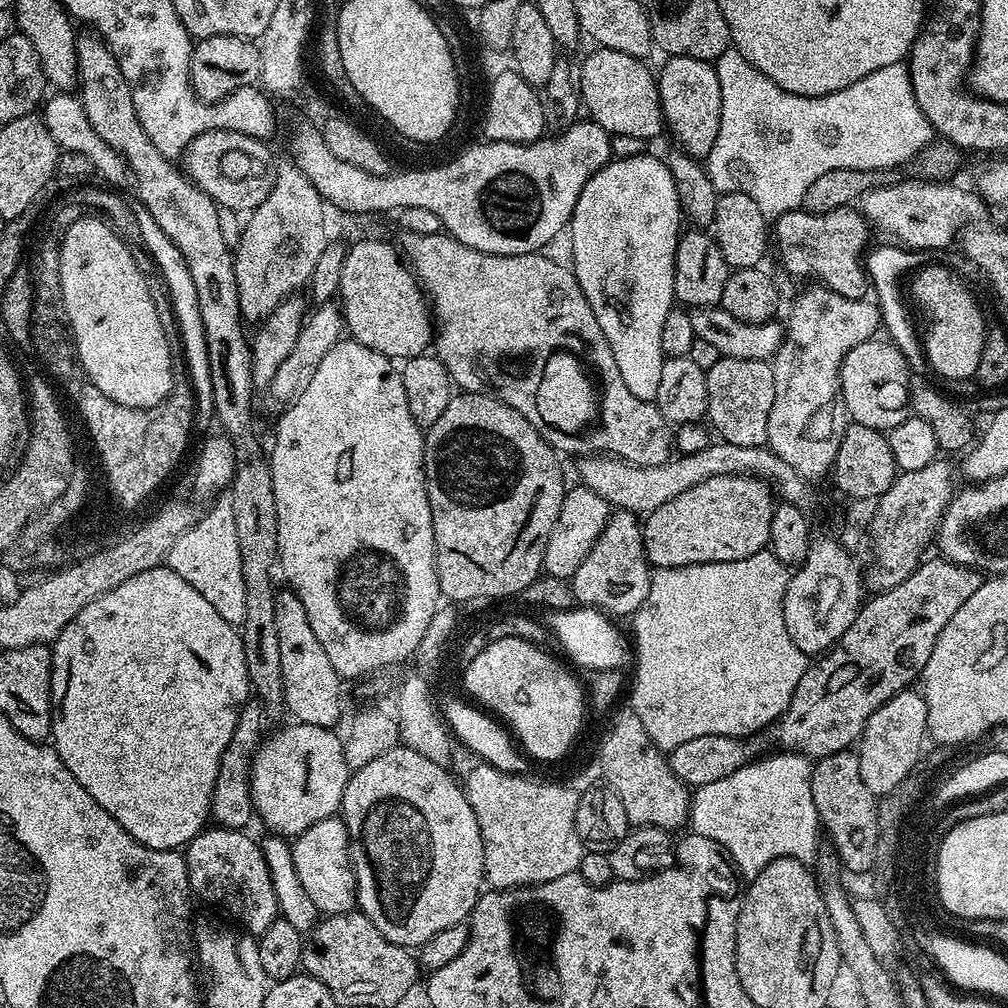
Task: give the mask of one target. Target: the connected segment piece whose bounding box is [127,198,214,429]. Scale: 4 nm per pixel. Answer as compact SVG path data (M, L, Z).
M132 198L127 201L129 213L134 221L134 227L140 231L140 236L144 239L144 248L152 255L155 271L160 273L165 279L166 286L169 287L172 308L176 312L176 323L180 326L180 342L182 345L182 356L188 359L186 371L192 385L192 394L196 397L196 410L194 413L194 424L197 429L204 428L214 420L212 407L214 406L214 394L212 393L212 383L210 382L210 362L208 361L208 351L206 350L206 338L202 330L202 318L198 314L198 294L194 290L194 282L190 278L190 270L178 254L178 246L166 238L162 226L150 218L150 210L139 198Z

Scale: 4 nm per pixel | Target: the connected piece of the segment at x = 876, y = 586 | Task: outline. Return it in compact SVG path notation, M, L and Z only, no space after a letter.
M937 458L931 460L926 466L922 466L922 470L910 470L909 472L900 472L896 477L896 481L890 486L890 490L886 490L886 494L882 494L875 501L874 507L876 507L876 513L872 516L872 536L870 532L870 548L872 544L872 565L869 566L868 570L866 568L866 584L867 587L872 590L883 590L885 588L893 588L898 586L902 582L906 582L906 578L910 578L910 574L922 563L922 557L925 555L924 547L928 543L933 543L934 537L937 535L938 529L940 527L940 520L944 517L944 511L948 509L948 504L952 501L954 495L954 487L952 488L952 472L954 476L954 468L947 464L944 458Z

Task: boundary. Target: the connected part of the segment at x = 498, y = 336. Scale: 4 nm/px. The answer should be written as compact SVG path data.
M405 231L402 236L404 237L401 238L400 244L398 243L399 251L402 253L408 267L416 275L416 279L419 280L424 295L428 297L431 311L434 313L435 323L438 325L434 332L435 355L444 364L448 375L451 376L451 383L457 389L466 392L486 392L497 396L499 400L506 402L514 410L518 410L518 414L522 414L522 418L526 418L526 422L530 422L530 426L534 426L534 430L538 430L538 434L542 434L545 442L557 450L579 446L580 440L578 437L563 436L560 433L567 430L568 424L576 424L577 430L582 435L588 436L588 444L592 447L589 449L593 453L618 456L620 459L629 460L629 462L638 466L658 466L659 464L665 464L670 459L674 452L673 429L653 401L643 401L642 398L636 398L626 388L626 383L622 380L622 374L619 373L618 365L614 362L614 356L611 353L610 344L606 340L606 335L598 326L598 321L590 308L590 303L586 300L586 296L583 294L571 267L565 266L563 268L558 261L544 256L548 254L541 254L540 252L518 254L517 256L491 256L485 252L474 250L447 234L416 234Z

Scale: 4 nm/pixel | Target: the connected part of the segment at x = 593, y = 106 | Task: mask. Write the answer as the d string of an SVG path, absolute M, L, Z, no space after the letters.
M597 47L578 68L580 99L587 115L612 136L630 134L645 142L665 131L664 111L660 105L660 85L657 77L639 56L622 54L622 50Z

